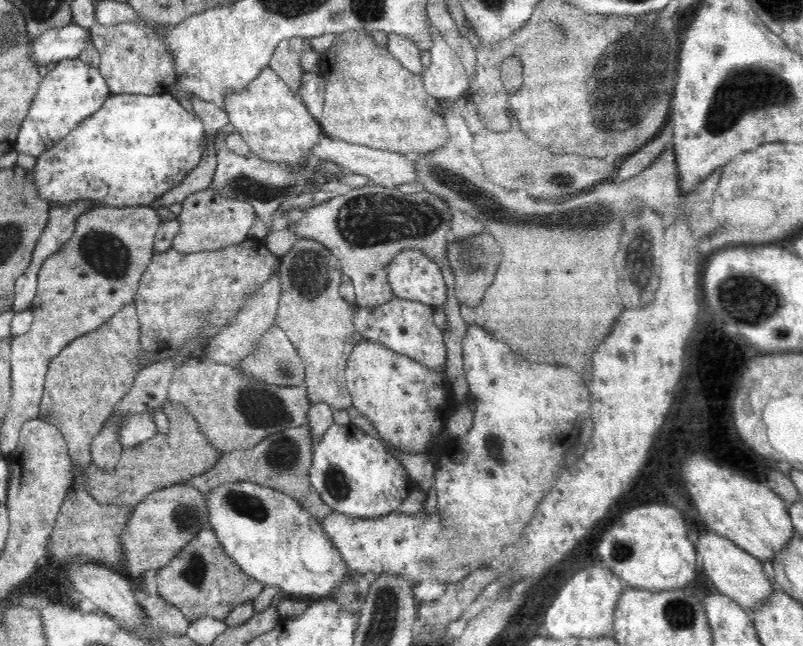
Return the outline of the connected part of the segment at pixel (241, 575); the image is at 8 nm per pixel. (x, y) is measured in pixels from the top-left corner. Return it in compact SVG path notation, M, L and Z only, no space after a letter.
M209 526L200 530L192 543L187 545L165 568L156 572L156 592L166 602L179 609L192 624L211 617L224 621L234 608L256 600L264 590L258 580L245 574L220 545L216 533Z

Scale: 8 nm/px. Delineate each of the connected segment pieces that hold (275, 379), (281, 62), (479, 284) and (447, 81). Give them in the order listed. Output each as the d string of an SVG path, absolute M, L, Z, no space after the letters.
M278 325L266 330L266 334L264 334L263 340L256 350L252 354L248 354L246 360L242 360L240 364L235 366L249 377L258 379L259 382L266 381L268 384L276 384L283 387L300 387L304 385L305 366L303 360L299 357L288 335L284 334Z
M294 37L282 40L269 61L269 68L290 87L296 98L300 98L300 87L305 74L301 64L302 54L307 49L311 49L308 38Z
M480 233L463 239L458 239L447 245L447 259L453 270L455 280L453 294L457 296L460 304L466 304L474 308L480 304L484 298L488 286L492 284L500 260L502 260L502 248L494 236L490 233Z
M431 25L431 39L431 64L421 75L426 93L434 98L456 100L466 93L470 82L464 66L434 25Z

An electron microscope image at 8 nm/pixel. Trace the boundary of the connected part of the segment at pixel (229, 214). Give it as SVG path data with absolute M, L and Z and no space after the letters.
M210 187L191 194L182 205L182 211L177 216L180 221L180 232L172 242L172 249L181 253L222 250L240 244L242 240L249 238L248 231L258 217L250 202L228 199Z

